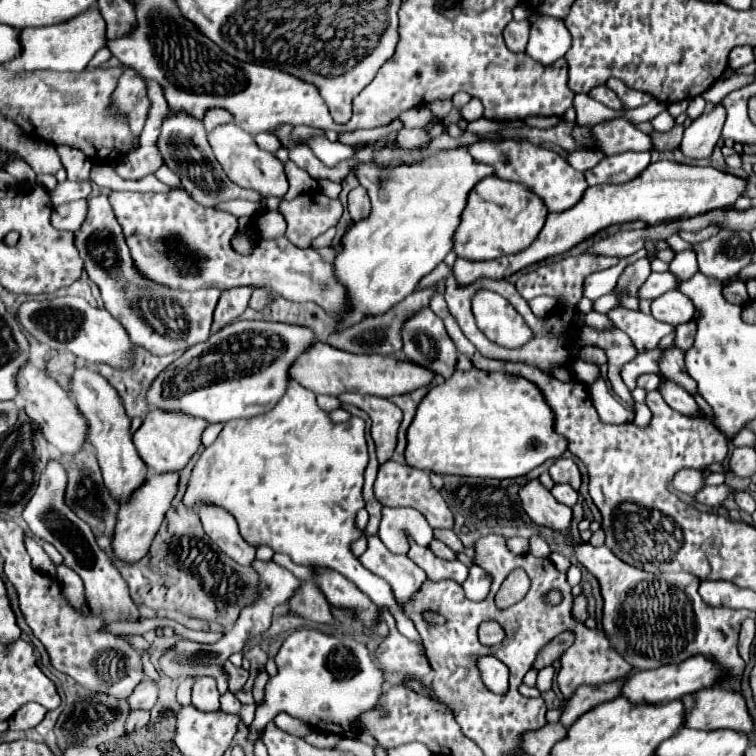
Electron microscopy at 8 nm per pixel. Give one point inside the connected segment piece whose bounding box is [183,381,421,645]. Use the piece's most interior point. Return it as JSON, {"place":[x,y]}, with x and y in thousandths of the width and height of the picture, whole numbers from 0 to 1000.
{"place":[386,632]}

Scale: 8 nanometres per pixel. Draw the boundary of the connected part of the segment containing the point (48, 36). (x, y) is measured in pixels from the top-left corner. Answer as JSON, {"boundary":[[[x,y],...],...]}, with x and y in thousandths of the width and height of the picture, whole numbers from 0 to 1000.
{"boundary":[[[115,12],[81,33],[62,33],[28,41],[28,70],[17,81],[1,83],[12,97],[44,97],[44,94],[75,94],[75,97],[107,97],[120,75],[139,62],[139,25],[131,12]]]}

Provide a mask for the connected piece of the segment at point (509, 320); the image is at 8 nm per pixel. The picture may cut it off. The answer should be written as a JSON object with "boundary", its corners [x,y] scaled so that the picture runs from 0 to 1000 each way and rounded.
{"boundary":[[[634,385],[626,393],[626,417],[631,433],[644,443],[644,448],[663,459],[681,462],[705,446],[692,419],[657,388]]]}

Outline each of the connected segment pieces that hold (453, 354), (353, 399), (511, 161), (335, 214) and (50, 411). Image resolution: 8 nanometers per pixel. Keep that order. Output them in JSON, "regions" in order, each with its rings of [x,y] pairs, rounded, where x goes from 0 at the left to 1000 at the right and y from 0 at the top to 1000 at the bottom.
{"regions":[[[[557,409],[533,430],[533,464],[541,478],[573,488],[581,499],[597,499],[604,483],[604,462],[589,440],[583,422]]],[[[454,520],[448,525],[454,533],[467,533],[475,541],[480,541],[491,557],[491,575],[499,591],[499,607],[507,615],[509,610],[517,607],[522,586],[525,586],[525,567],[533,554],[530,541],[507,525],[493,525],[493,522],[478,522],[478,520]]],[[[663,184],[663,187],[631,187],[618,194],[620,205],[628,213],[636,213],[642,218],[652,218],[655,234],[689,242],[700,247],[708,258],[716,261],[721,274],[729,282],[750,279],[755,276],[776,250],[776,239],[769,226],[761,226],[739,202],[731,197],[721,197],[697,187],[681,187],[681,184]]],[[[411,253],[390,261],[388,266],[374,266],[369,279],[377,282],[380,308],[377,313],[406,329],[417,313],[440,300],[454,282],[454,271],[448,263],[433,261],[427,253]]],[[[33,480],[25,493],[22,493],[22,517],[25,525],[33,530],[33,546],[52,560],[57,578],[75,591],[81,599],[99,599],[107,594],[107,586],[112,581],[115,570],[115,557],[107,552],[97,525],[73,504],[67,501],[60,491],[49,488],[41,480]]]]}

